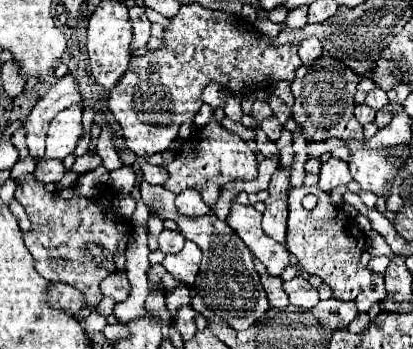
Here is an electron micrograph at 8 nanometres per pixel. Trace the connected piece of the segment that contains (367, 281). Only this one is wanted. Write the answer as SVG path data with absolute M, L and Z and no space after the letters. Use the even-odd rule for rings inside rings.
M317 185L289 189L287 203L289 203L287 249L291 255L297 257L303 273L319 275L333 289L335 299L357 301L359 313L369 311L369 307L375 301L383 301L385 299L383 275L375 275L367 267L359 267L359 257L367 249L367 243L365 243L365 233L355 225L355 221L353 221L353 233L351 233L349 217L343 213L343 209L331 205L329 195L321 191ZM307 193L313 193L319 197L319 203L313 211L303 209L301 205L301 199Z

